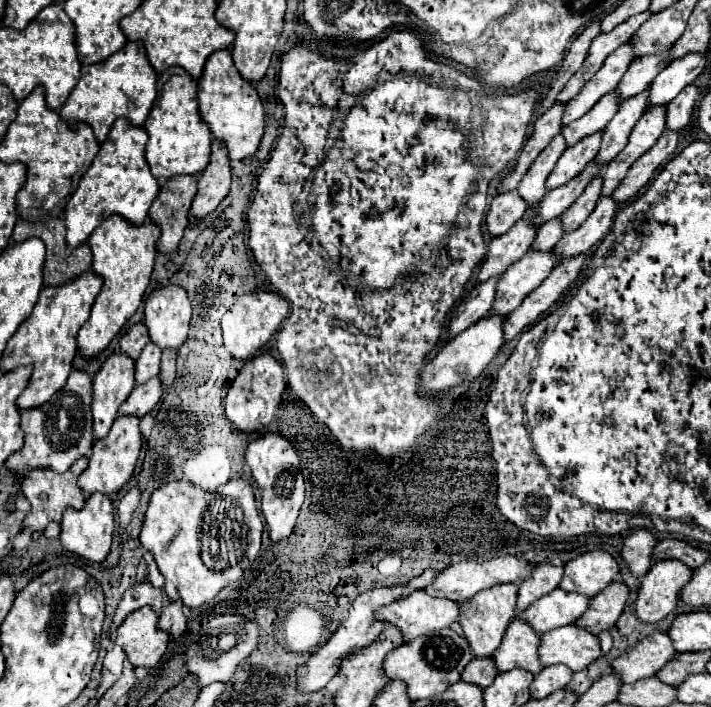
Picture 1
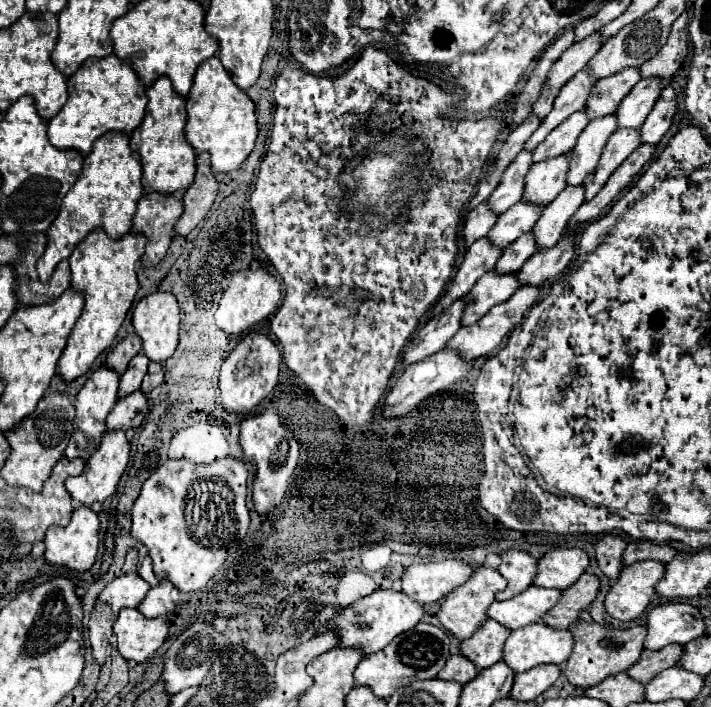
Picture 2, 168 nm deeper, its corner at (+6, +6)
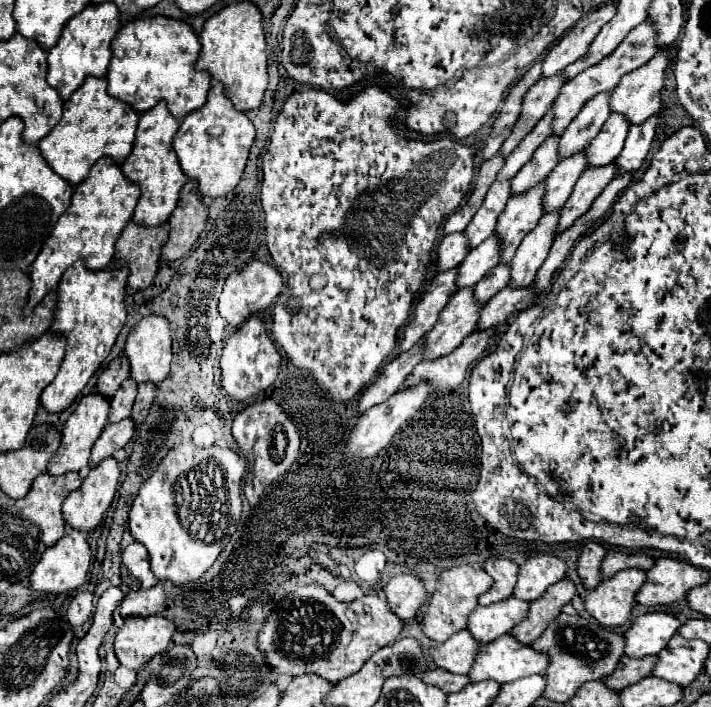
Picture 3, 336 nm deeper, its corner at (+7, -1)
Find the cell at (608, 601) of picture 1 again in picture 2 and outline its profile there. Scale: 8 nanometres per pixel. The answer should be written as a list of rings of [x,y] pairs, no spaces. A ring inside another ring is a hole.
[[[584,572],[576,584],[562,590],[560,602],[550,608],[542,622],[550,628],[568,628],[574,620],[578,620],[580,610],[586,610],[598,594],[598,578],[594,574]]]

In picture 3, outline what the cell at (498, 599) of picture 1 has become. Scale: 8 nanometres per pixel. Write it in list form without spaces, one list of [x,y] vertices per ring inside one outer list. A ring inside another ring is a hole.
[[[457,565],[441,575],[441,585],[431,595],[427,613],[423,617],[423,631],[427,637],[431,637],[435,643],[445,643],[455,631],[461,631],[467,627],[467,615],[479,605],[479,595],[487,593],[491,589],[493,579],[483,571],[481,565]]]

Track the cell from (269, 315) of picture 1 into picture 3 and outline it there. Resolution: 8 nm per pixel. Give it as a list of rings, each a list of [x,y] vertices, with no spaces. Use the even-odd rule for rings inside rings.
[[[249,261],[241,271],[235,271],[227,277],[225,289],[219,297],[219,313],[231,327],[237,329],[251,315],[257,315],[257,313],[263,313],[265,309],[269,309],[273,305],[273,301],[279,297],[281,289],[283,289],[283,277],[275,267],[261,263],[261,261]]]

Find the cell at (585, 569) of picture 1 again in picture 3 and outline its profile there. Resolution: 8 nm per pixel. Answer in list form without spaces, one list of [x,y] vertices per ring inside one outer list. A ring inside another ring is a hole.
[[[535,555],[519,567],[519,579],[513,597],[533,601],[559,579],[567,577],[567,563],[555,555]]]

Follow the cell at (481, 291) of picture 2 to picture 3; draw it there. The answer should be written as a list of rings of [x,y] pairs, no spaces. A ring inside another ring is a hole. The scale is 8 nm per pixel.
[[[473,287],[459,289],[441,311],[437,325],[427,333],[427,337],[423,337],[427,343],[425,359],[447,355],[475,331],[475,319],[479,319],[479,307],[483,307],[483,303],[475,303],[475,295],[471,295],[471,291]]]

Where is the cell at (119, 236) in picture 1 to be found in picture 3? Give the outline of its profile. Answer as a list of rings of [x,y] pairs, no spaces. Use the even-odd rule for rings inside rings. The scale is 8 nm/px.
[[[83,259],[73,263],[63,273],[57,285],[59,303],[57,303],[57,313],[55,313],[51,329],[67,337],[67,351],[65,351],[59,375],[41,393],[41,403],[47,411],[59,413],[67,409],[75,401],[75,397],[83,391],[91,375],[105,361],[105,357],[109,355],[127,317],[127,309],[125,309],[127,275],[129,275],[127,263],[123,265],[111,263],[107,269],[95,271],[95,269],[89,269],[83,263]]]

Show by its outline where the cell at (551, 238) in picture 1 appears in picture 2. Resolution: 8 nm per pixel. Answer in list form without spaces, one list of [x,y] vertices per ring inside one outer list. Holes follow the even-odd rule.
[[[532,234],[520,236],[520,240],[512,242],[508,248],[504,248],[502,256],[498,258],[494,272],[496,274],[514,274],[522,268],[522,264],[536,252],[536,244],[532,244]]]

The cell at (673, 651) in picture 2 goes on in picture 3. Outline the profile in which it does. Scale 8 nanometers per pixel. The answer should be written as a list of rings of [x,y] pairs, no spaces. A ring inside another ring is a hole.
[[[655,655],[651,657],[643,657],[643,659],[631,659],[631,657],[623,657],[617,671],[613,675],[609,675],[605,679],[605,683],[609,687],[613,687],[615,691],[623,691],[623,687],[631,687],[631,683],[639,683],[639,679],[645,679],[651,675],[651,671],[655,669],[655,663],[659,659]]]

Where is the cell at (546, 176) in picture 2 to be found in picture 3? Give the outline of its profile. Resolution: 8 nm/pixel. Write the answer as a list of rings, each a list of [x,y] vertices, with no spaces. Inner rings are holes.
[[[545,181],[527,189],[523,195],[513,195],[499,215],[495,233],[503,239],[503,257],[501,263],[509,263],[515,255],[515,249],[523,241],[523,237],[535,229],[539,219],[545,215],[543,211],[543,187]]]

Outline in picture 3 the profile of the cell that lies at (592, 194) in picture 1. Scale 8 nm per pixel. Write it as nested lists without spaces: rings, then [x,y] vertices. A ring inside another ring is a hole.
[[[559,211],[545,213],[539,225],[521,241],[511,261],[511,287],[527,287],[535,281],[537,269],[549,255],[555,241],[555,227],[559,225]]]

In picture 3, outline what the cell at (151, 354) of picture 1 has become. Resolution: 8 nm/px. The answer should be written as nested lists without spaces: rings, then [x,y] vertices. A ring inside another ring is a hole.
[[[125,379],[121,383],[121,387],[117,389],[117,393],[111,399],[111,413],[109,413],[109,423],[121,421],[125,417],[131,415],[133,403],[135,403],[135,395],[137,395],[137,383],[133,379]]]

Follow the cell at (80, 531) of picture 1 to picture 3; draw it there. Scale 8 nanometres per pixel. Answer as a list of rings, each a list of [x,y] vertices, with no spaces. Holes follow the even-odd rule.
[[[71,529],[55,543],[55,547],[43,551],[39,563],[31,573],[31,589],[45,591],[45,593],[63,593],[69,589],[77,589],[85,583],[89,567],[91,567],[91,547],[87,535],[83,535],[83,531]]]

